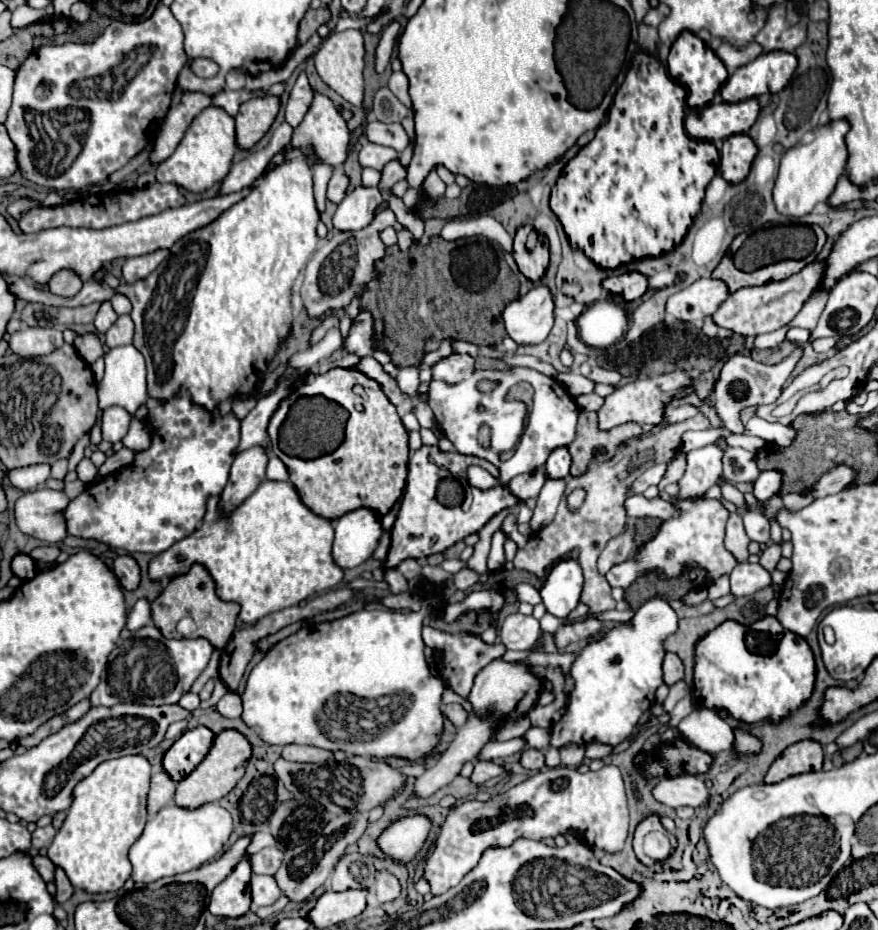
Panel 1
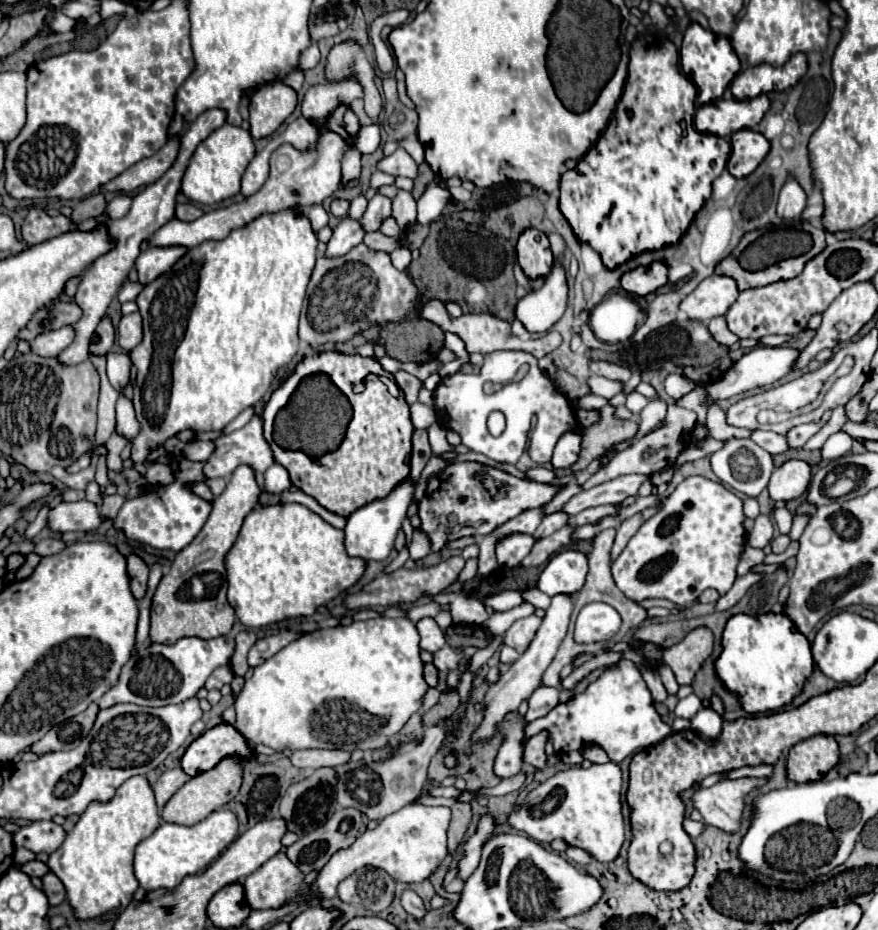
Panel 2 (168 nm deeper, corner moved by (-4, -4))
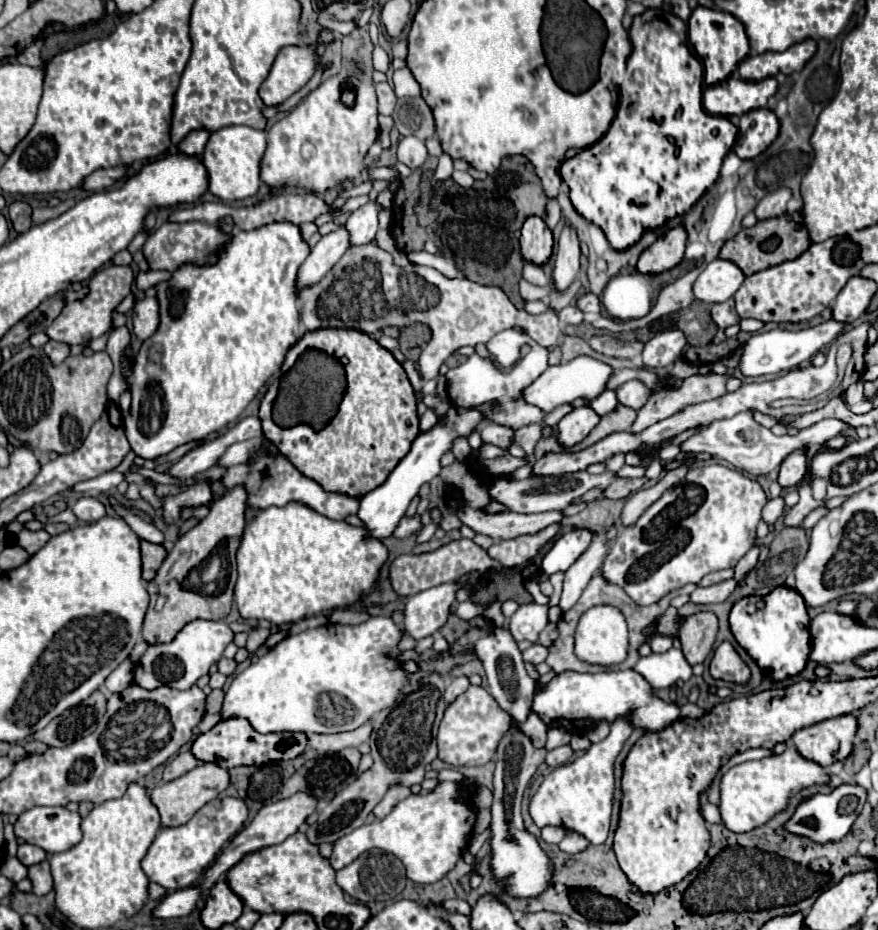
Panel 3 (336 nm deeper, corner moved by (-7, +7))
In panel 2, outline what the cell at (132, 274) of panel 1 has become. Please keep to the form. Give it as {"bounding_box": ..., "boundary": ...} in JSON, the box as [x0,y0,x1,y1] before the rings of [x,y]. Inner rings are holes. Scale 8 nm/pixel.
{"bounding_box":[135,247,187,285],"boundary":[[[171,247],[171,249],[145,249],[141,251],[141,255],[135,261],[135,269],[139,273],[139,283],[147,285],[151,283],[155,277],[159,277],[161,273],[165,273],[167,269],[171,269],[171,265],[175,265],[175,261],[179,257],[183,257],[187,249],[179,249]]]}

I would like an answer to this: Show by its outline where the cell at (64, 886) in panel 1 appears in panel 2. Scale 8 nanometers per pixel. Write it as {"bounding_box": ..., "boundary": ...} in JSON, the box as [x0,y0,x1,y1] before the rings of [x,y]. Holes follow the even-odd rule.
{"bounding_box":[43,873,65,905],"boundary":[[[47,873],[43,877],[43,891],[49,899],[49,905],[59,905],[65,901],[65,887],[55,873]]]}

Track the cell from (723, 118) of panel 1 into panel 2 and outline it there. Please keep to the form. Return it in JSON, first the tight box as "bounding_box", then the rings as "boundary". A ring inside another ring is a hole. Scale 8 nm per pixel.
{"bounding_box":[695,95,769,137],"boundary":[[[759,95],[747,101],[713,101],[703,105],[695,113],[695,129],[719,137],[729,137],[741,129],[755,129],[769,109],[767,95]]]}

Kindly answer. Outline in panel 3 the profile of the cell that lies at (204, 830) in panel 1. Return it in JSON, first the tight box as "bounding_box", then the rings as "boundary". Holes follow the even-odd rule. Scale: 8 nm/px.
{"bounding_box":[142,796,248,892],"boundary":[[[226,796],[222,800],[222,808],[216,808],[210,802],[204,808],[200,808],[192,816],[192,820],[186,822],[184,826],[162,828],[156,834],[148,854],[142,860],[144,874],[150,878],[150,882],[156,882],[156,884],[164,886],[168,892],[182,890],[182,888],[190,886],[192,882],[196,882],[200,878],[200,874],[206,868],[212,866],[212,862],[216,860],[222,846],[242,830],[246,818],[248,818],[246,804],[240,798]]]}

